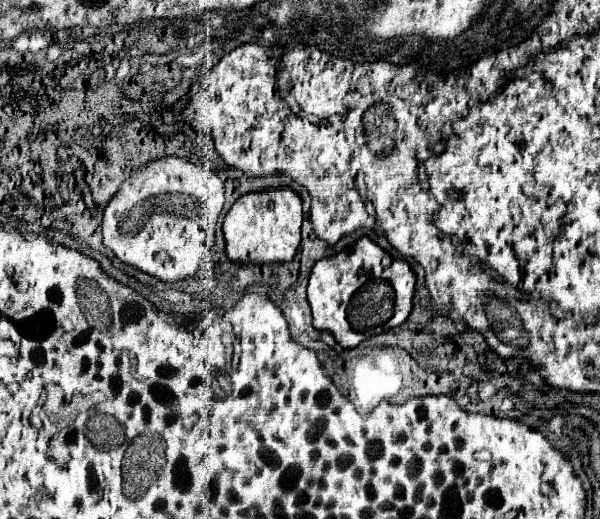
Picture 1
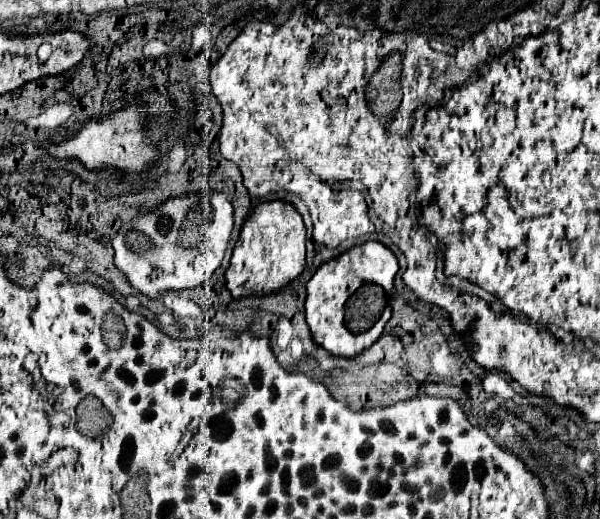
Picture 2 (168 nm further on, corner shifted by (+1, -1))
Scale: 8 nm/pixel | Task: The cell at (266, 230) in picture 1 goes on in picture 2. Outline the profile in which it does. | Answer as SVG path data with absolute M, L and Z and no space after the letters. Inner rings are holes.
M289 201L259 203L241 227L241 235L233 247L231 263L225 273L231 295L261 295L277 291L291 283L305 269L305 225L301 213Z

